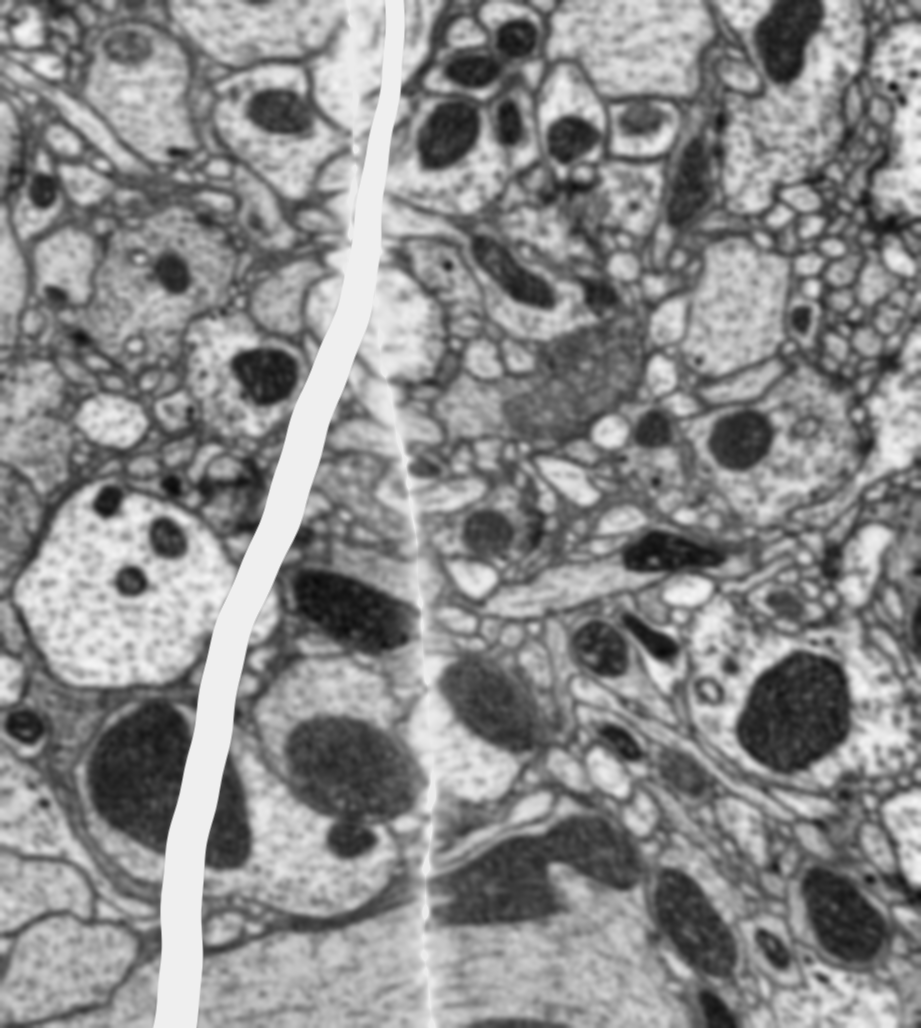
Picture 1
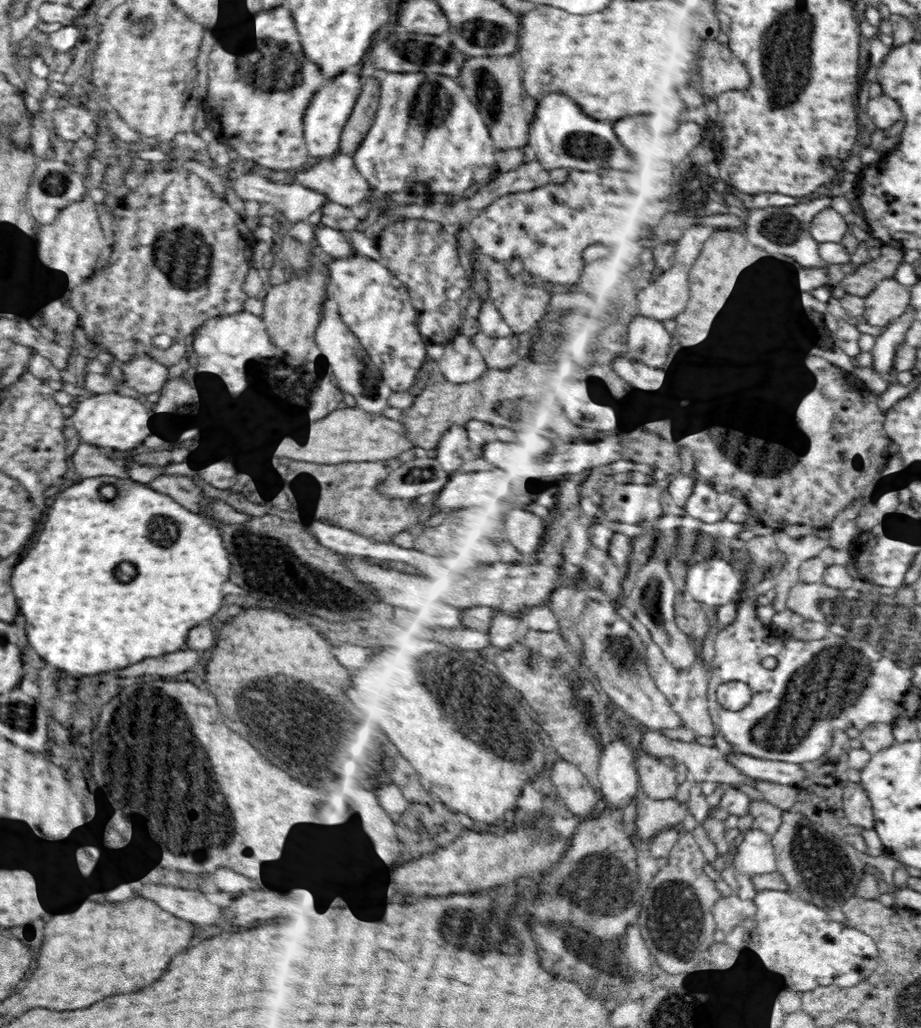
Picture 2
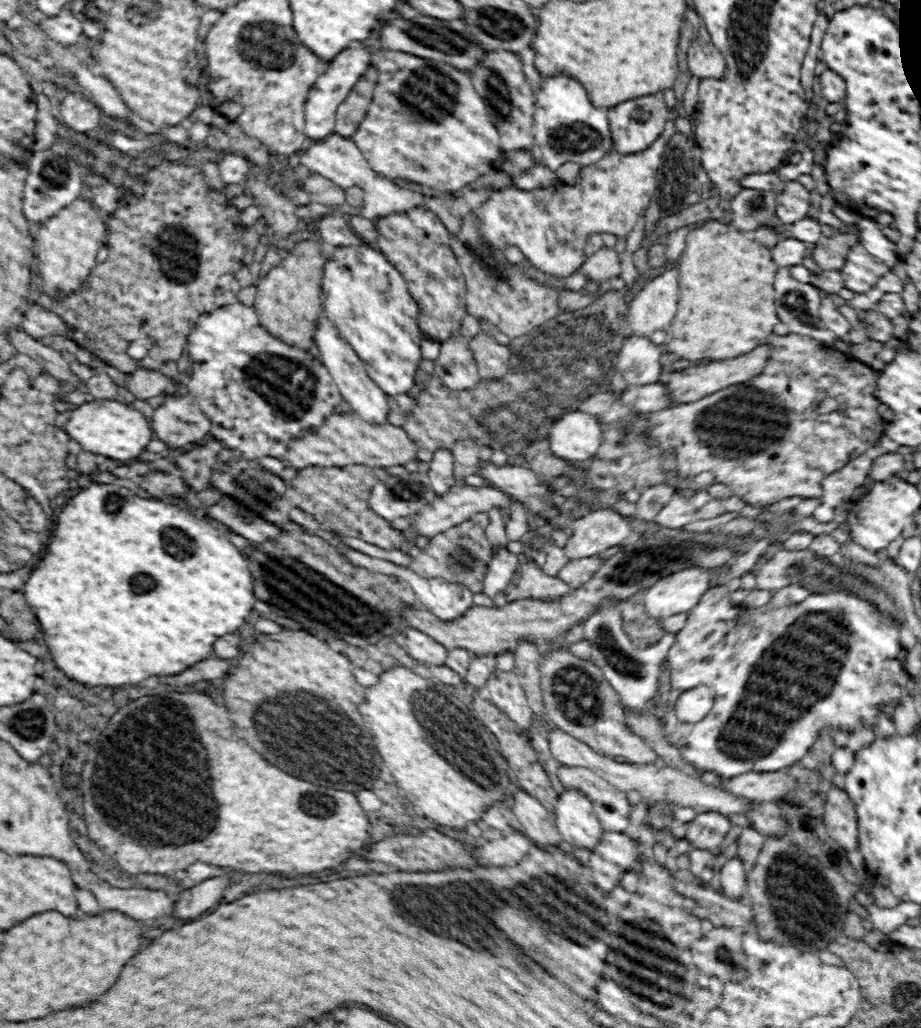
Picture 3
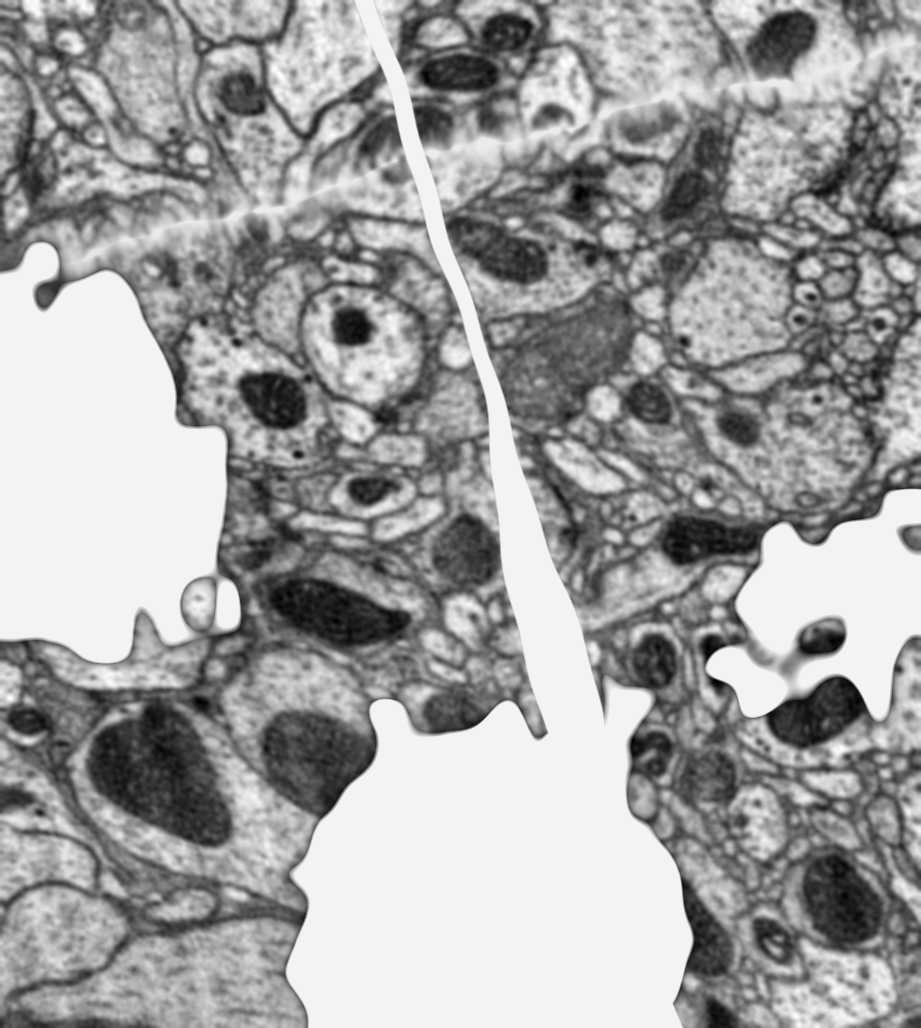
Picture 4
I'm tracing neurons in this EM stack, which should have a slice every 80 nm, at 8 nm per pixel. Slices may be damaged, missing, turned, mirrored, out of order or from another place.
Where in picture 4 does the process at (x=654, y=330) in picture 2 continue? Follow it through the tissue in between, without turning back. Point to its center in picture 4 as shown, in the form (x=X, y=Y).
(x=648, y=356)

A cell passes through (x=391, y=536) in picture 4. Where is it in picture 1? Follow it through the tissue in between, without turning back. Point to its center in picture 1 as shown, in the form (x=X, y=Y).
(x=453, y=495)

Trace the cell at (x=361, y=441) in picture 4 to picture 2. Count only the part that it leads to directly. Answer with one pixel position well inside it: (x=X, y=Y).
(x=358, y=376)

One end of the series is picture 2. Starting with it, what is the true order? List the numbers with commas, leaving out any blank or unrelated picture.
2, 3, 1, 4

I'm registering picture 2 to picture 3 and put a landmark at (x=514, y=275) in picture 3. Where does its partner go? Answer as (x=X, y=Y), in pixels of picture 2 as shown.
(x=513, y=272)

